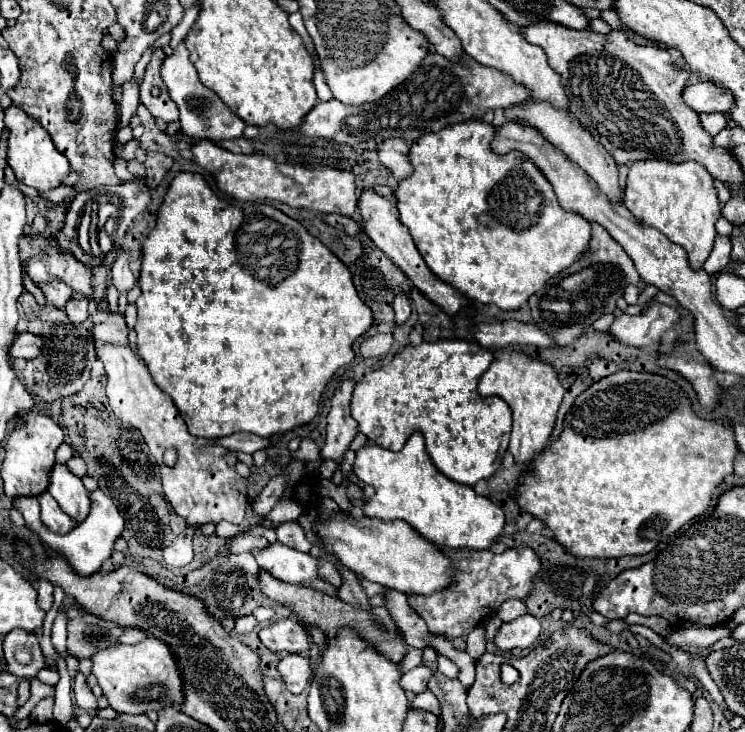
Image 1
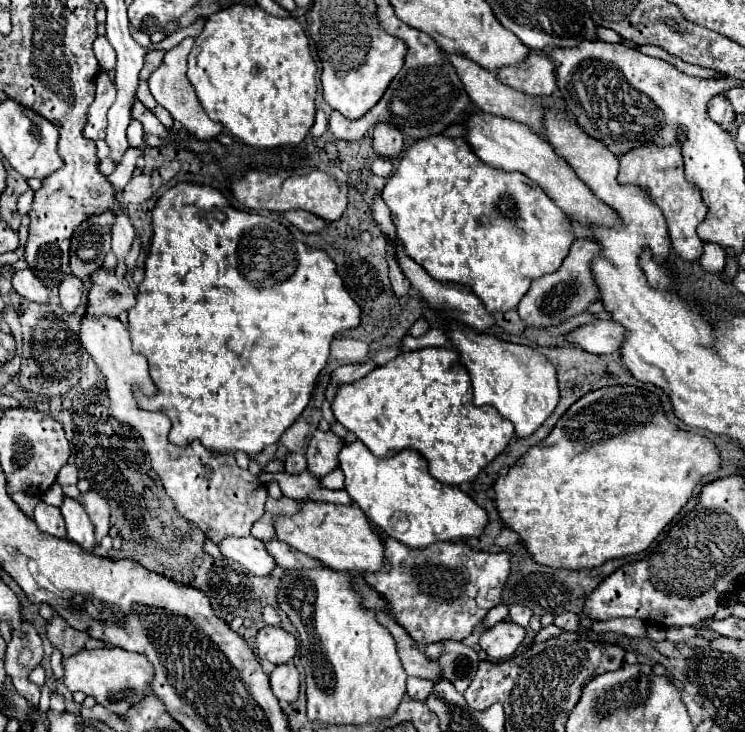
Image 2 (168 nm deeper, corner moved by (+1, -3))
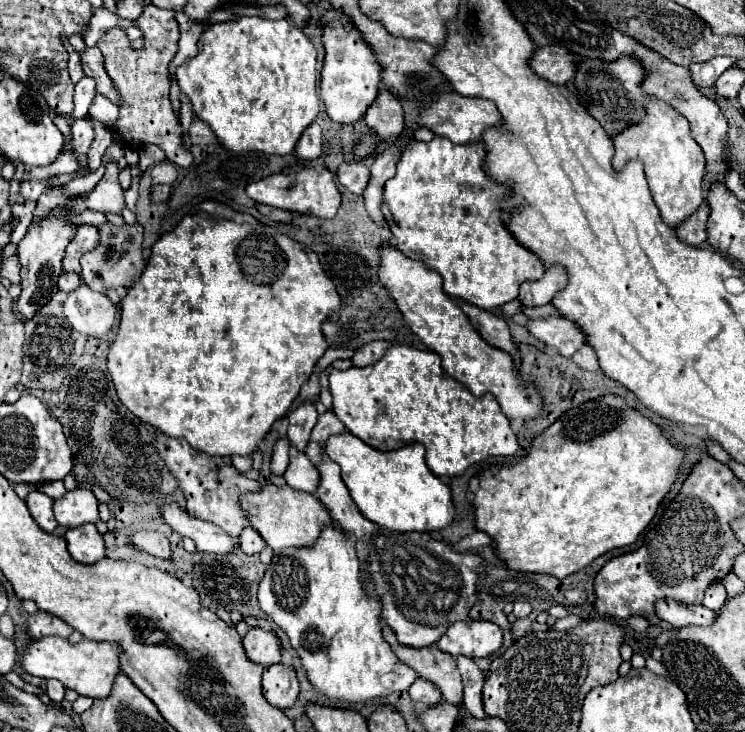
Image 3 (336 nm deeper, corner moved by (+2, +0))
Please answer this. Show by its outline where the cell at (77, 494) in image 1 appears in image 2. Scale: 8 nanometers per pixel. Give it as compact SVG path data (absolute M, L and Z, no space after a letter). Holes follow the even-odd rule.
M65 498L61 504L61 514L65 518L67 526L67 538L79 544L83 550L93 552L97 546L95 534L93 534L93 524L89 516L85 514L83 506L79 506L73 498Z

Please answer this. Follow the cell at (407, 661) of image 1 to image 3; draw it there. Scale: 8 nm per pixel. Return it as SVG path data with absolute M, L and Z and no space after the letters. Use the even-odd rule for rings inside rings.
M470 621L452 623L446 633L438 639L438 649L450 655L466 657L488 657L496 653L504 643L504 633L496 623L490 621Z

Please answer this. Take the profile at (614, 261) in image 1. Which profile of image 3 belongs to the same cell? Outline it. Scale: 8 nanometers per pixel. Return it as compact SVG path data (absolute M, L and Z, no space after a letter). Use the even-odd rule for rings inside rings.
M562 265L548 267L542 279L536 281L524 281L520 285L520 301L526 307L538 307L538 305L548 305L552 297L564 289L568 283L568 271Z

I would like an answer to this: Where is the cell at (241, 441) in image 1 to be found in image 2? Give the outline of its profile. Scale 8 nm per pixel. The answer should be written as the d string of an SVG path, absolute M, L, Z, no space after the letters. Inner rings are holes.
M315 430L313 438L307 444L307 470L311 474L315 474L317 478L327 476L329 472L333 472L337 468L337 454L343 448L345 440L337 434L323 432L323 430Z

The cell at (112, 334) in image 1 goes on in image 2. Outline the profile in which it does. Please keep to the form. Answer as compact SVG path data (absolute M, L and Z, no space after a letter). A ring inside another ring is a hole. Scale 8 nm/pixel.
M99 268L93 276L89 290L89 312L93 316L113 314L119 316L135 304L135 294L125 278L117 278L115 270Z

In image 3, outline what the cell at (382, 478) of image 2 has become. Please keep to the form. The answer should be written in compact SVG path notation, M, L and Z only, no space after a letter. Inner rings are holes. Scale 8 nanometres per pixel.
M344 431L328 439L326 455L340 465L342 479L362 515L372 523L380 523L380 527L388 531L440 531L456 517L450 487L428 469L424 461L424 445L420 443L410 443L396 451L376 451Z

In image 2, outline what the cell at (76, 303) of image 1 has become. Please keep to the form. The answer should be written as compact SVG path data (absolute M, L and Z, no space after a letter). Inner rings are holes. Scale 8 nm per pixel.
M75 276L65 278L59 284L59 296L61 296L61 306L67 312L75 312L77 306L81 304L81 296L83 296L83 282Z

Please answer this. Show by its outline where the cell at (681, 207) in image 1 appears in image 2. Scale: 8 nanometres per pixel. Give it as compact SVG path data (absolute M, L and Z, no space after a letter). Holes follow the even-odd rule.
M685 128L679 130L675 144L669 144L669 146L645 144L645 146L639 146L637 150L629 150L629 154L623 154L619 160L617 182L643 186L649 192L649 196L657 202L657 206L661 208L667 220L673 252L683 260L697 260L703 252L703 242L697 236L697 226L707 218L707 208L703 206L701 192L697 190L697 186L687 182L683 174L681 142L685 142Z

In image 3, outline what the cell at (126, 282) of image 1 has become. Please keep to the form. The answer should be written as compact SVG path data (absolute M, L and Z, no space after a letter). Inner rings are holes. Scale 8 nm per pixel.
M110 159L104 165L102 179L86 197L86 207L100 211L100 213L122 215L126 203L124 203L124 189L118 181L118 161Z

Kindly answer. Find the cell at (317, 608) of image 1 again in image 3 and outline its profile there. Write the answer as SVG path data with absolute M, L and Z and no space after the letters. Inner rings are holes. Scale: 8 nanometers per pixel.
M388 625L382 627L382 633L384 633L384 639L390 643L392 651L396 653L396 657L408 667L412 667L422 679L434 683L442 691L444 701L452 705L462 703L460 673L456 671L456 663L452 655L442 653L436 645L428 645L420 649L402 645L398 643L394 631Z

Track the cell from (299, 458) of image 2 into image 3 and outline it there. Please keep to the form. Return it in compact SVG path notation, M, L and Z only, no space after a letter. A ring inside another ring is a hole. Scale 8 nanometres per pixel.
M302 403L288 415L288 419L290 419L290 425L288 425L290 447L296 447L298 451L304 451L304 447L308 443L308 437L310 437L310 431L316 425L316 419L318 419L316 407L310 405L310 403Z

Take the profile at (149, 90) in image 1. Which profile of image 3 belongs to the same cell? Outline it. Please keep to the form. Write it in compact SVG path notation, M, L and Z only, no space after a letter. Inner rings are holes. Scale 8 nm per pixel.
M148 5L140 19L136 21L136 27L142 29L146 45L144 49L136 51L130 47L126 41L126 31L120 27L112 27L100 41L98 49L104 53L104 65L112 81L116 83L116 89L120 91L124 105L120 107L120 117L114 127L114 131L126 135L132 145L134 141L138 145L148 145L156 143L166 151L166 157L176 163L178 167L190 167L192 155L182 153L182 127L172 111L172 103L168 97L170 91L170 81L168 81L168 65L178 53L178 39L180 39L180 29L178 21L174 17L174 11L170 9L160 9L156 5Z

